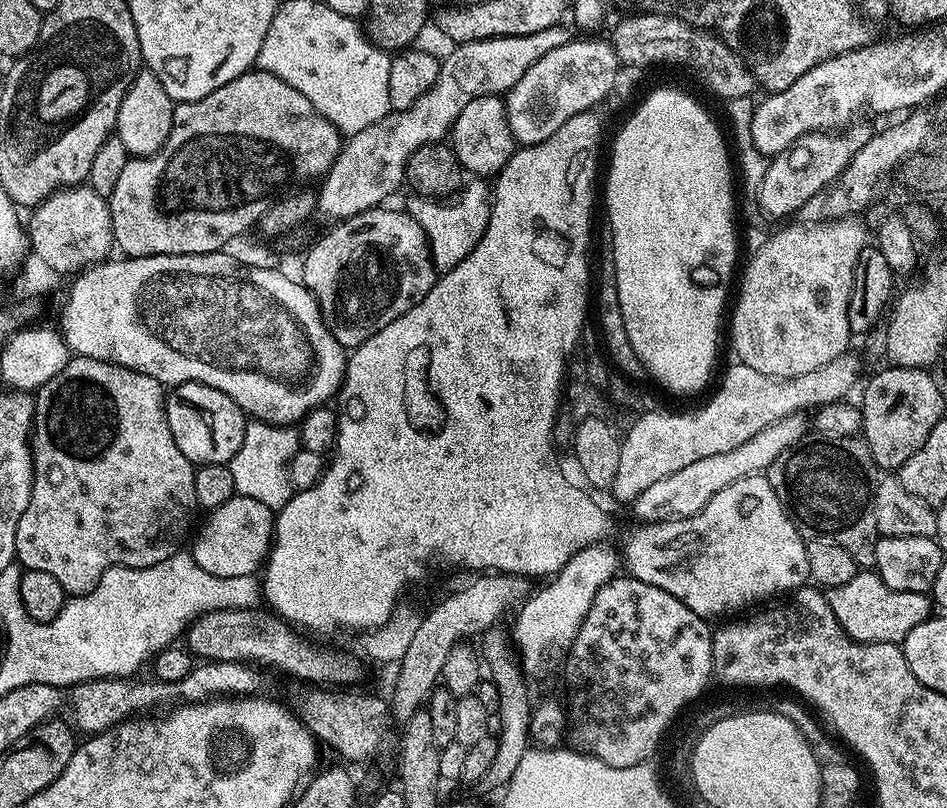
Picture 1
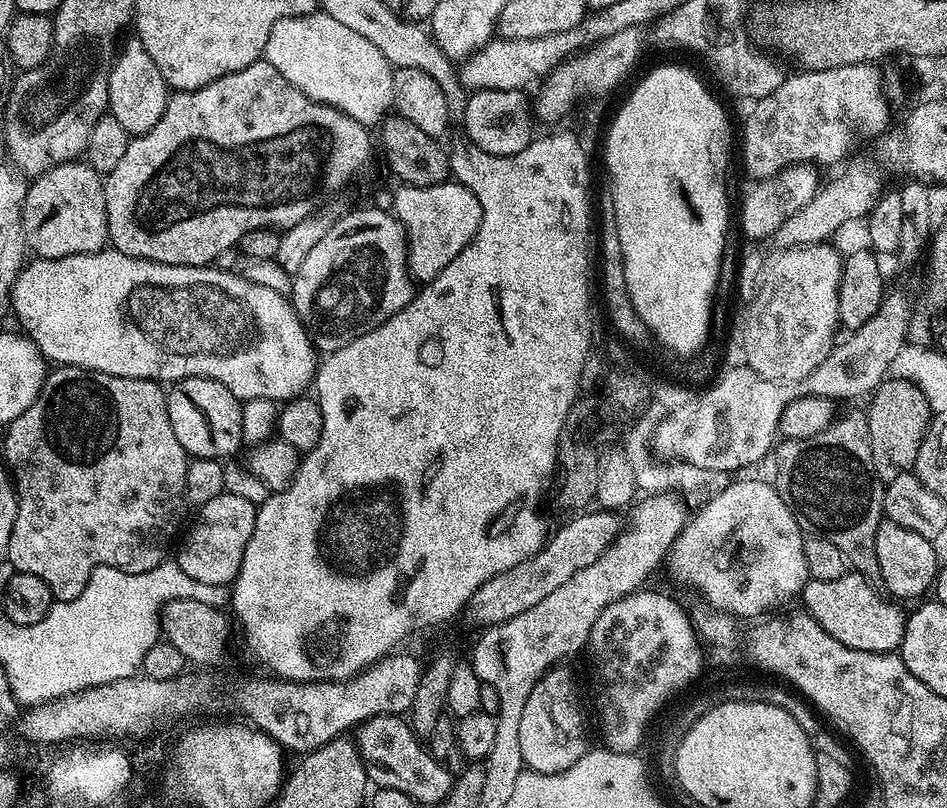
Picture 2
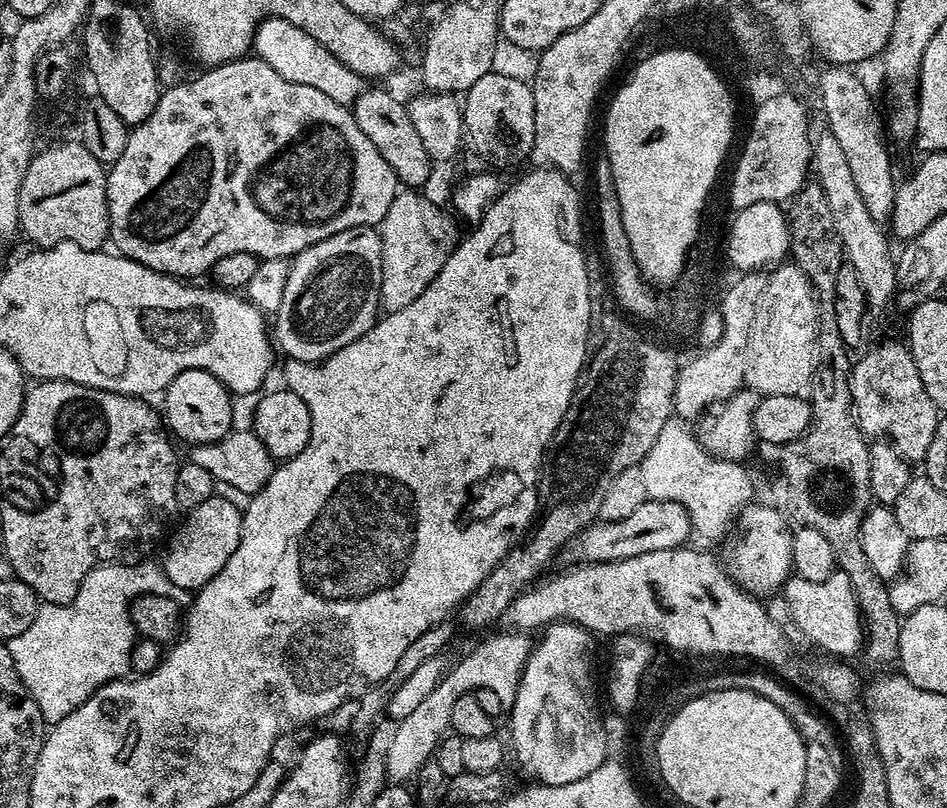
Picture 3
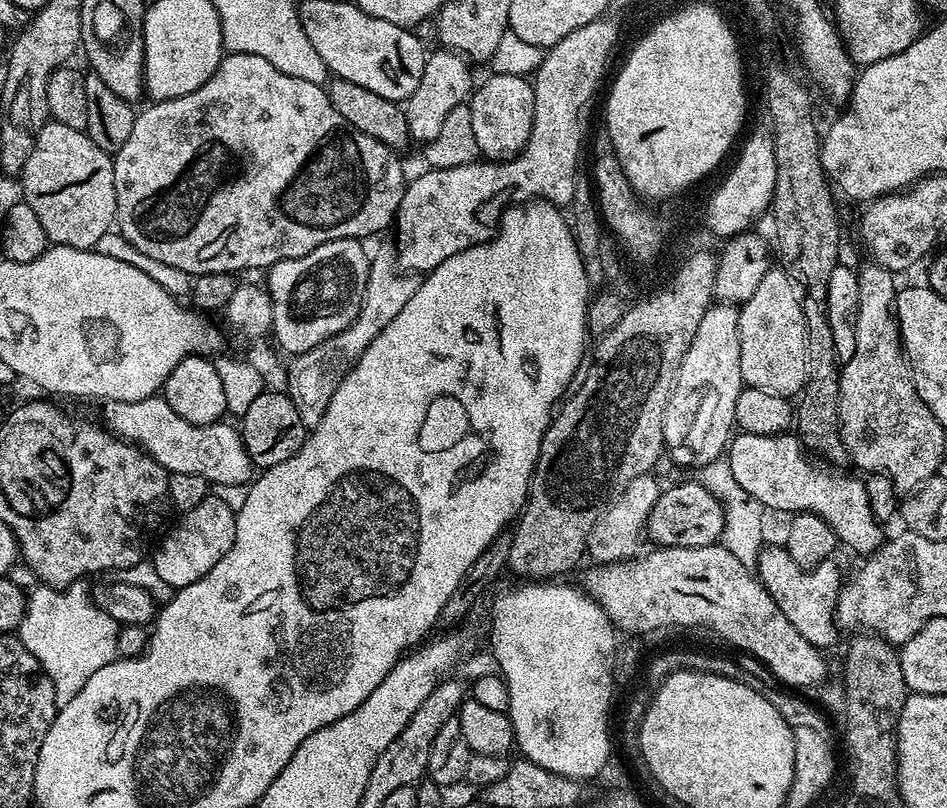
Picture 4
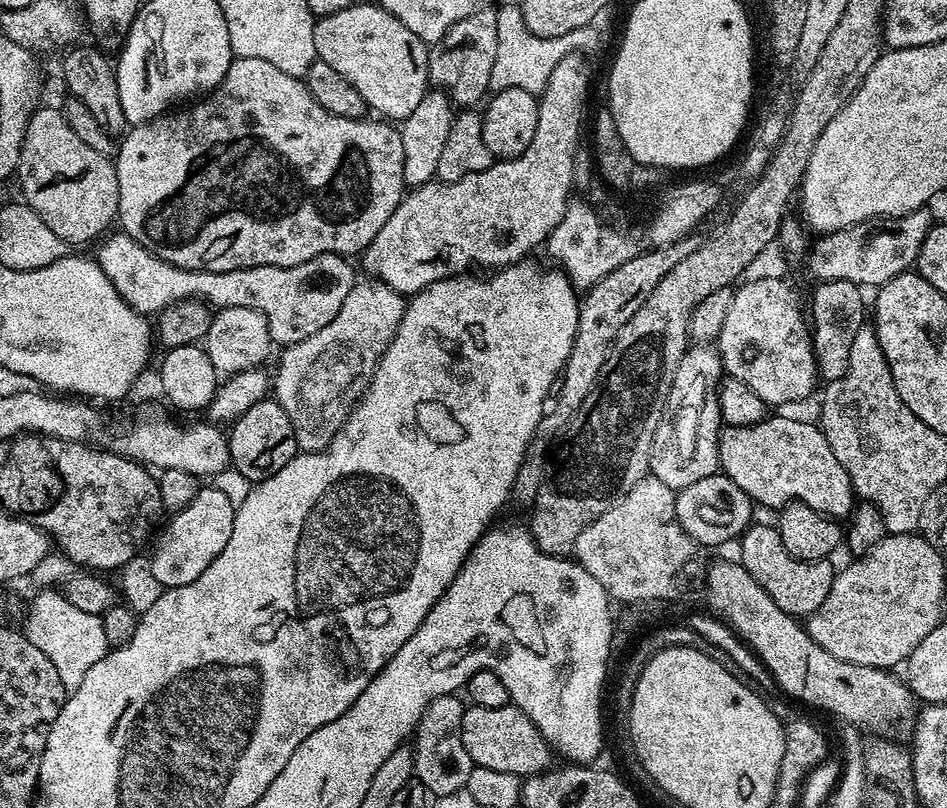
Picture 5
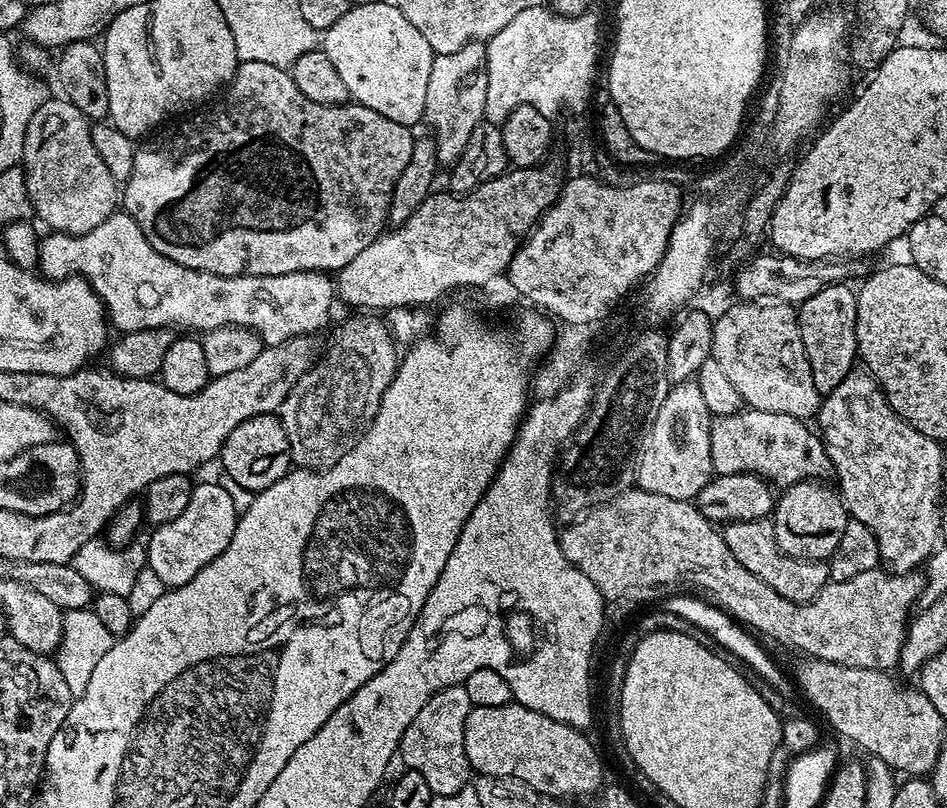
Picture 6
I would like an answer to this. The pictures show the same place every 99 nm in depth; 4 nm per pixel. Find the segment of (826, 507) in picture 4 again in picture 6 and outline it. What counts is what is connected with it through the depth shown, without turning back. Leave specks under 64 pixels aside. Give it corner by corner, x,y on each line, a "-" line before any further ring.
749,407
734,414
715,417
710,426
713,473
717,476
738,476
749,472
761,476
773,486
831,477
832,463
824,449
824,441
808,427
805,421
790,414
774,414

